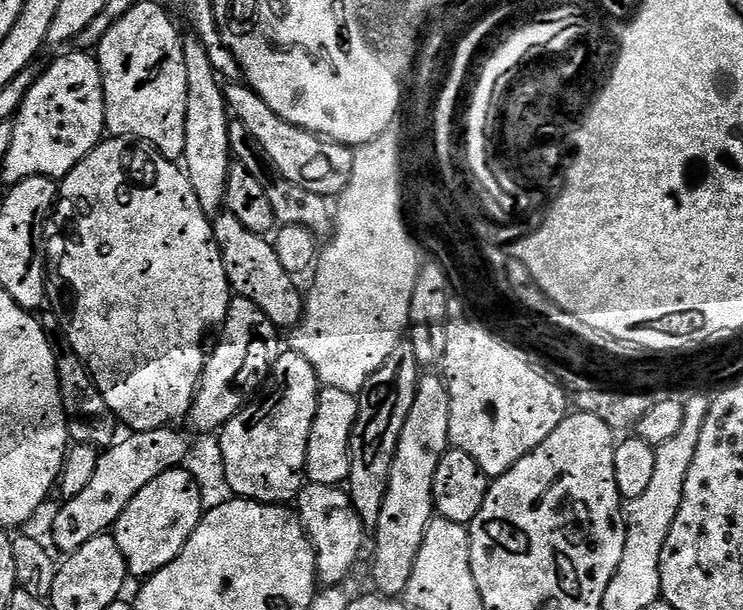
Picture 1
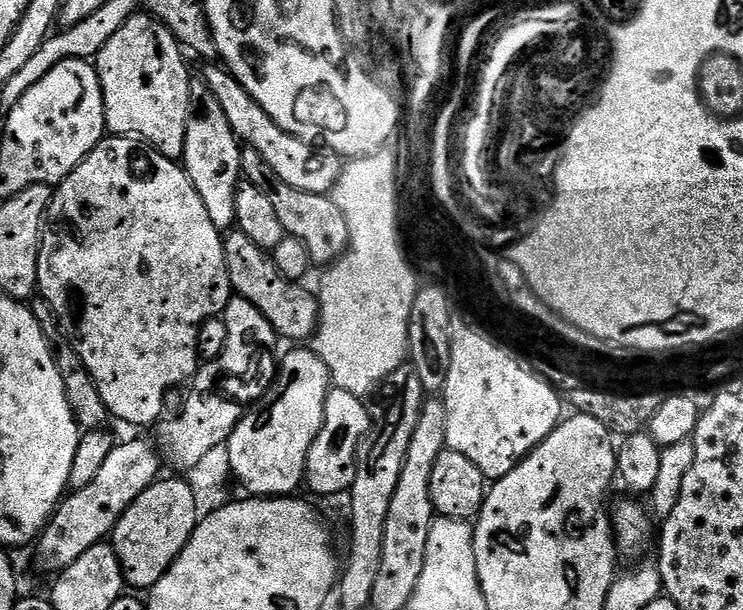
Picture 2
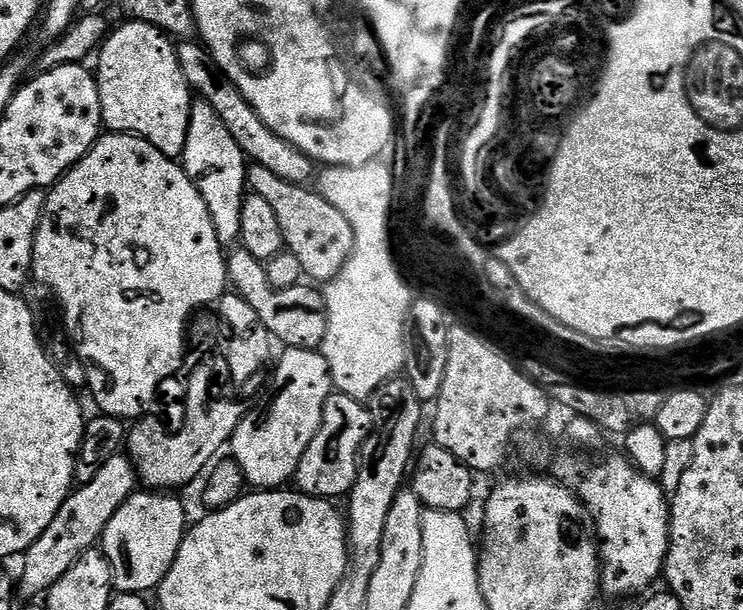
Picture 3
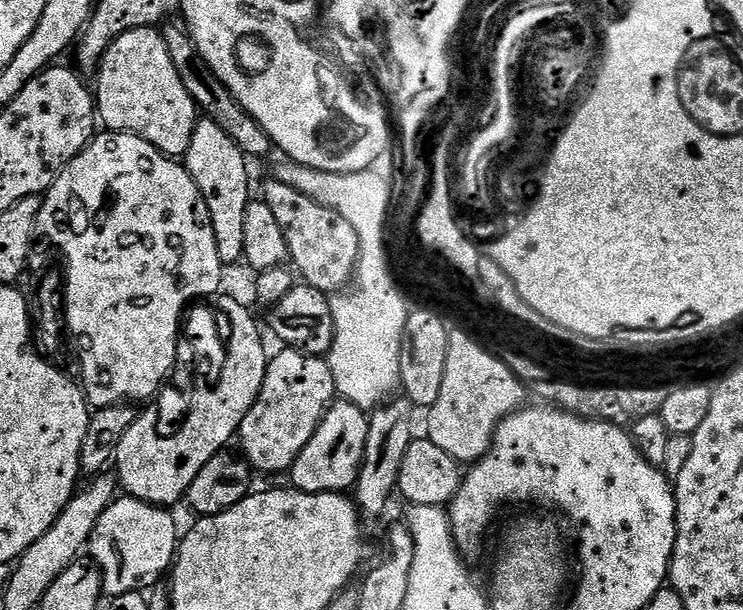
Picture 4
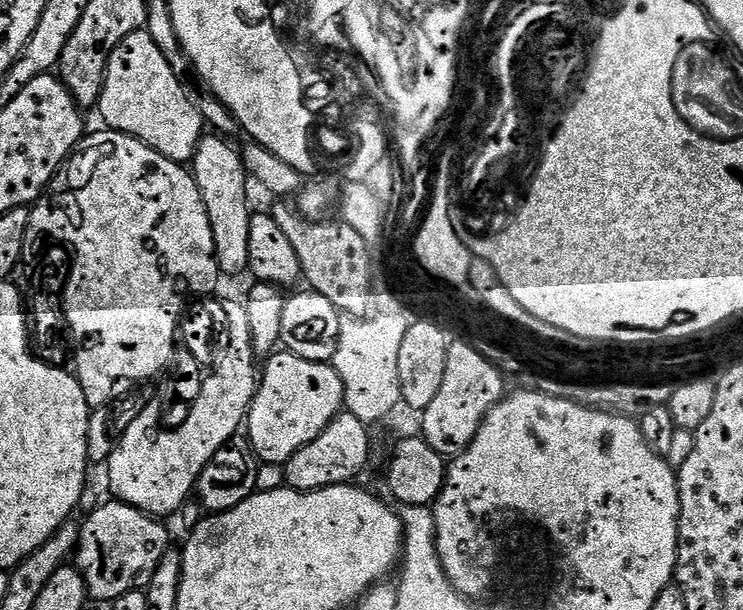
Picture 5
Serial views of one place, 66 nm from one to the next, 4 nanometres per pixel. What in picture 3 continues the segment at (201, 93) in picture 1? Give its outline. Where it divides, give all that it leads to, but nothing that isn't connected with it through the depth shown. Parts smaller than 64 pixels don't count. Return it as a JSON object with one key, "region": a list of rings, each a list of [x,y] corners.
{"region":[[[199,98],[193,99],[182,167],[184,173],[195,182],[198,194],[202,194],[202,202],[206,202],[210,210],[214,234],[218,234],[224,246],[235,245],[240,239],[242,206],[248,188],[248,166],[244,152],[238,142],[234,142],[230,130],[226,130],[222,118],[218,118],[214,106]]]}

